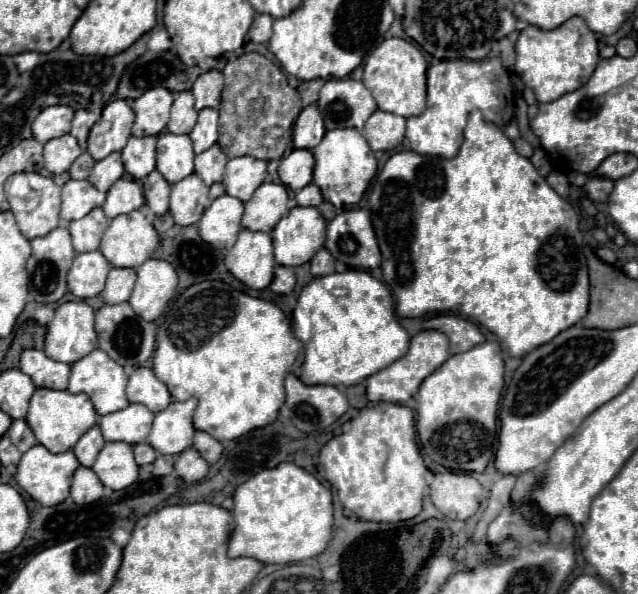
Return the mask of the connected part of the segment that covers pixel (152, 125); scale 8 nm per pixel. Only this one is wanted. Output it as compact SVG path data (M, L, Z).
M157 86L157 88L149 88L143 96L139 96L139 98L133 102L133 112L135 112L133 136L157 136L163 128L169 131L169 128L167 128L167 122L171 120L171 109L169 119L169 108L173 106L173 102L175 102L175 94L179 94L179 92L172 93L173 94L171 94L167 88Z

